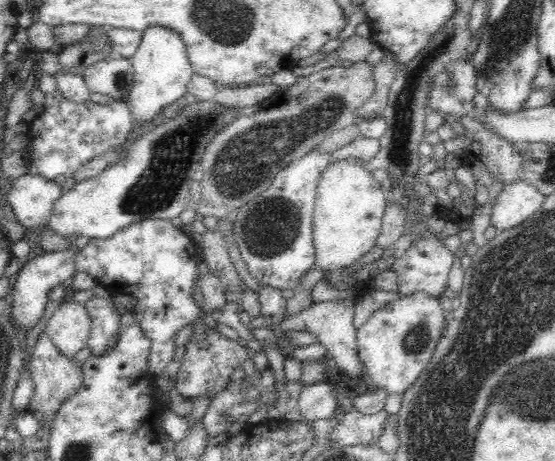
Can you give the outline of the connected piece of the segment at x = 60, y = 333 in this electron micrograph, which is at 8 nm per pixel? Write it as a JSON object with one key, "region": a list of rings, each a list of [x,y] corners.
{"region":[[[61,302],[48,319],[44,332],[62,356],[73,359],[78,351],[87,346],[90,321],[83,303]]]}

